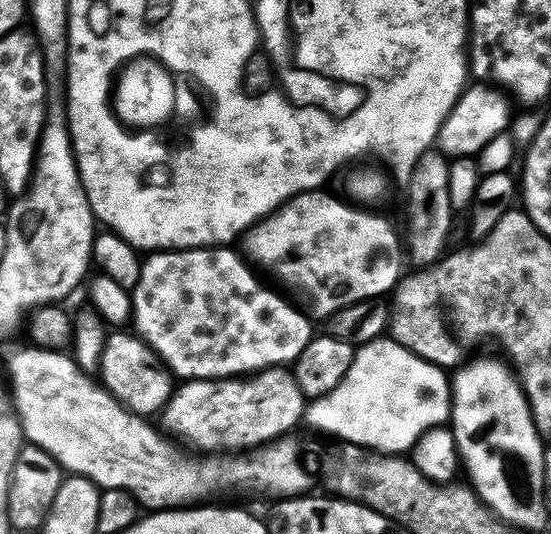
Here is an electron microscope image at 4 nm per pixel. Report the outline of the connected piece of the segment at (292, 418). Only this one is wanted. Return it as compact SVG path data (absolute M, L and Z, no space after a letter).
M274 368L239 378L186 381L172 391L164 407L164 429L169 429L174 439L190 442L197 452L249 452L284 438L293 432L297 422L299 426L307 409L305 394L289 372Z

